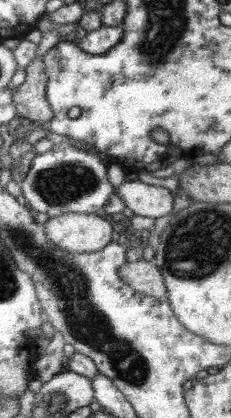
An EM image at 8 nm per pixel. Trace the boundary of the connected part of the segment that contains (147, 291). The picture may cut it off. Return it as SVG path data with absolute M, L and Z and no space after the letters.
M145 259L129 261L119 268L121 280L137 292L143 292L145 296L155 296L159 300L166 302L167 287L165 286L160 268L152 261Z

